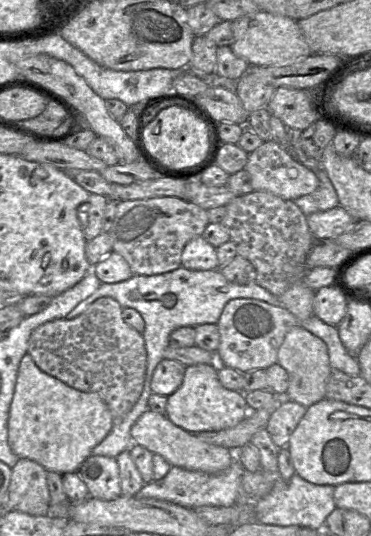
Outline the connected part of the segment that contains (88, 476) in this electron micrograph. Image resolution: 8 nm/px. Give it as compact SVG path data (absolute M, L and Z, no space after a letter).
M90 455L76 473L93 498L109 501L122 495L119 467L115 458Z

